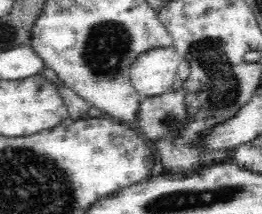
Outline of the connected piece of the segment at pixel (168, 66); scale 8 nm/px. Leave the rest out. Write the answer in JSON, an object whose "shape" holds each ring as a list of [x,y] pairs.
{"shape":[[[174,47],[152,48],[131,64],[129,78],[141,98],[159,96],[172,88],[182,56]]]}

